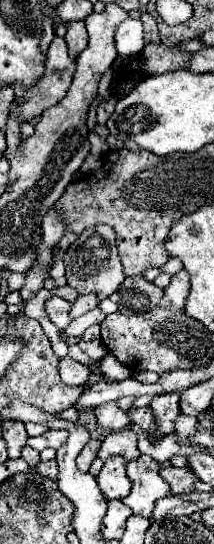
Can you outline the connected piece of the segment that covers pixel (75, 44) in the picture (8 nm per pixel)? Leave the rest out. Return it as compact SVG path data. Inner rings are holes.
M70 22L66 24L66 44L68 44L68 52L72 58L76 58L88 44L88 34L86 34L86 26L84 22Z

